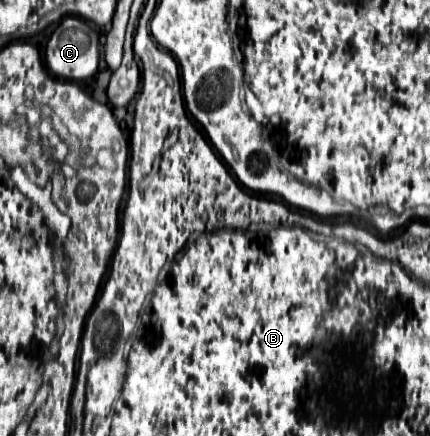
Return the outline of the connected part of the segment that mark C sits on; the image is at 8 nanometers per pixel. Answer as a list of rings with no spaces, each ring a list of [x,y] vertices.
[[[66,16],[54,30],[45,48],[44,61],[47,69],[64,80],[86,80],[96,74],[100,62],[100,42],[98,34],[78,16]]]

